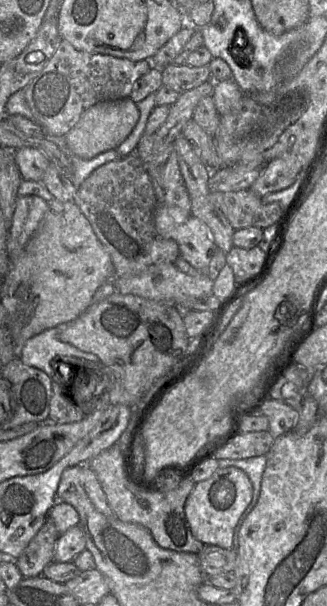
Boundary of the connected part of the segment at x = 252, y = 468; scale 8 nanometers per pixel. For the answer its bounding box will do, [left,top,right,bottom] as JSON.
[218,455,267,552]

